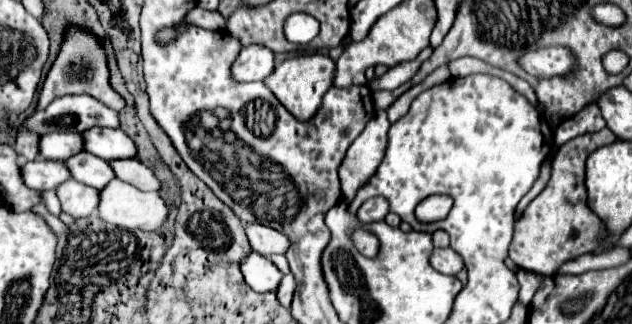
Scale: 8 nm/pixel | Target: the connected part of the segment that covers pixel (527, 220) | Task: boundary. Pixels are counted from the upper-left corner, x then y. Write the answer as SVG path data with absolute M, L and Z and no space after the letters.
M603 128L601 132L577 136L565 142L557 150L551 164L551 178L547 186L525 208L523 216L515 222L513 240L509 246L509 258L519 268L541 274L541 276L553 276L561 268L561 264L581 254L595 252L599 248L597 240L605 242L609 238L605 224L587 206L585 160L595 148L611 144L613 140L615 140L615 134L609 128Z

